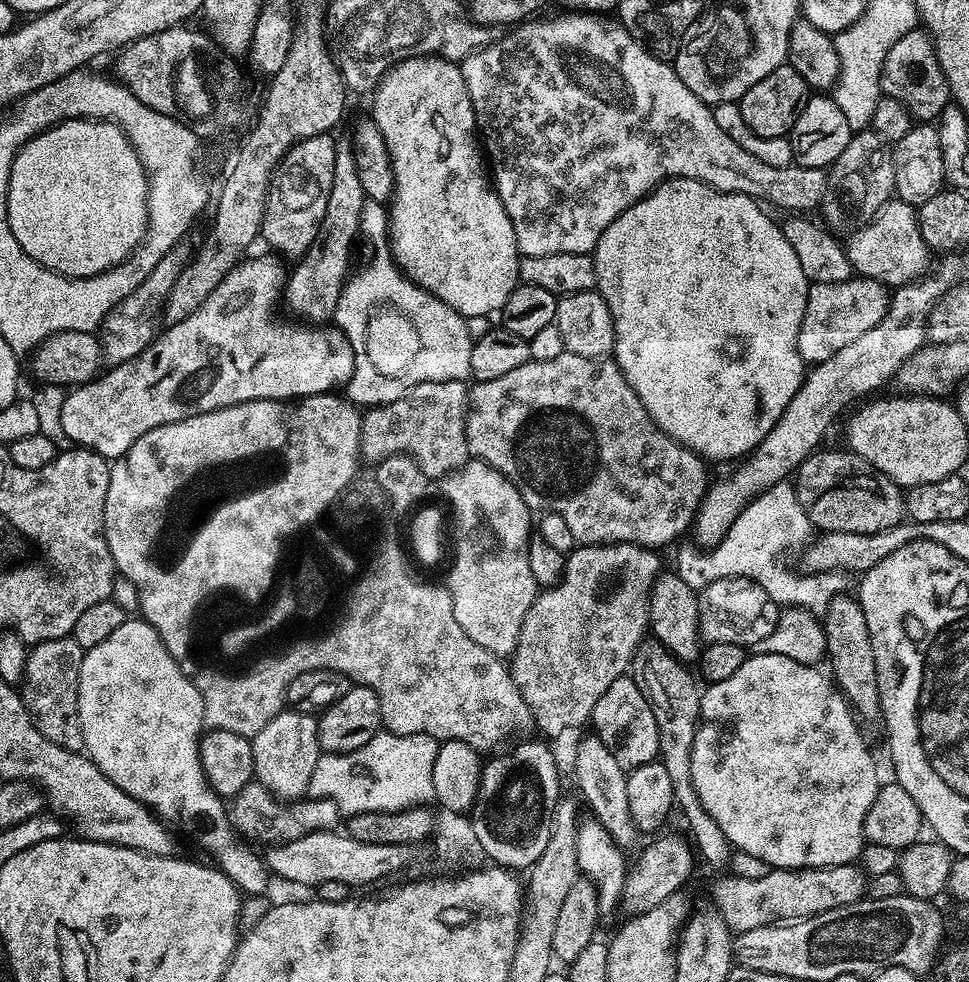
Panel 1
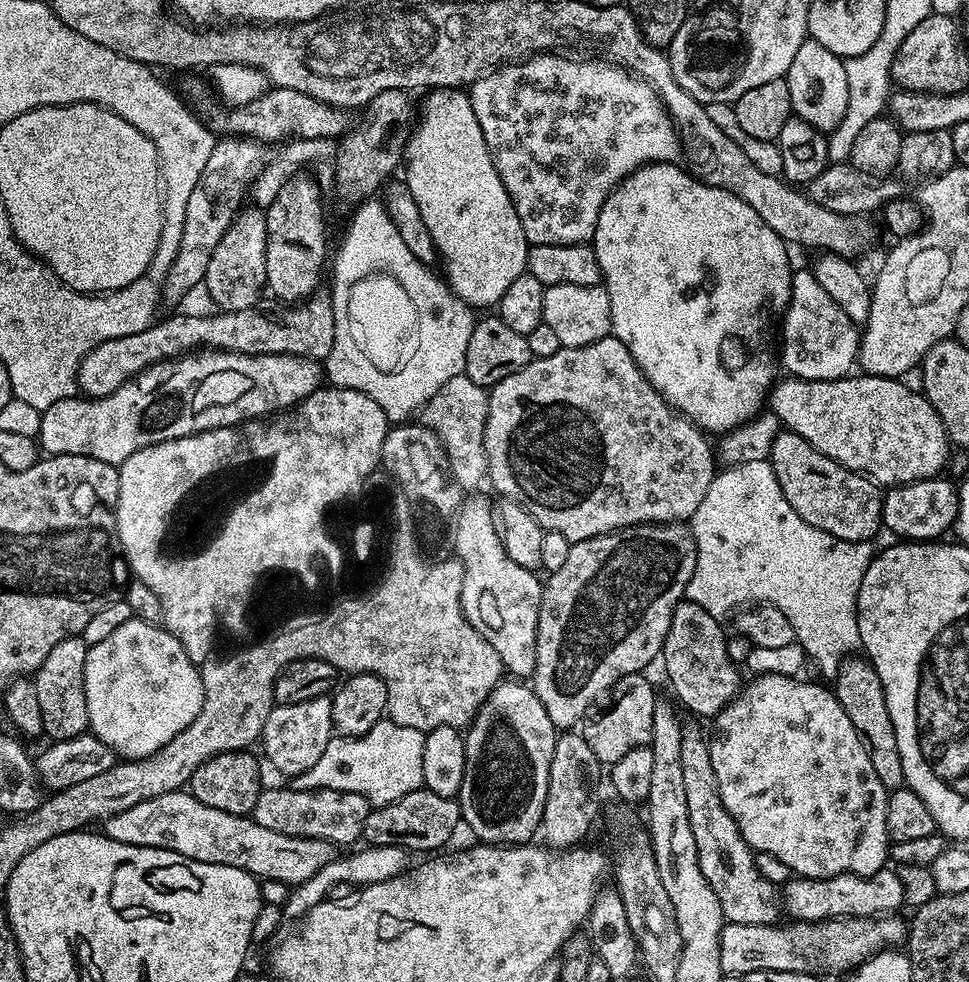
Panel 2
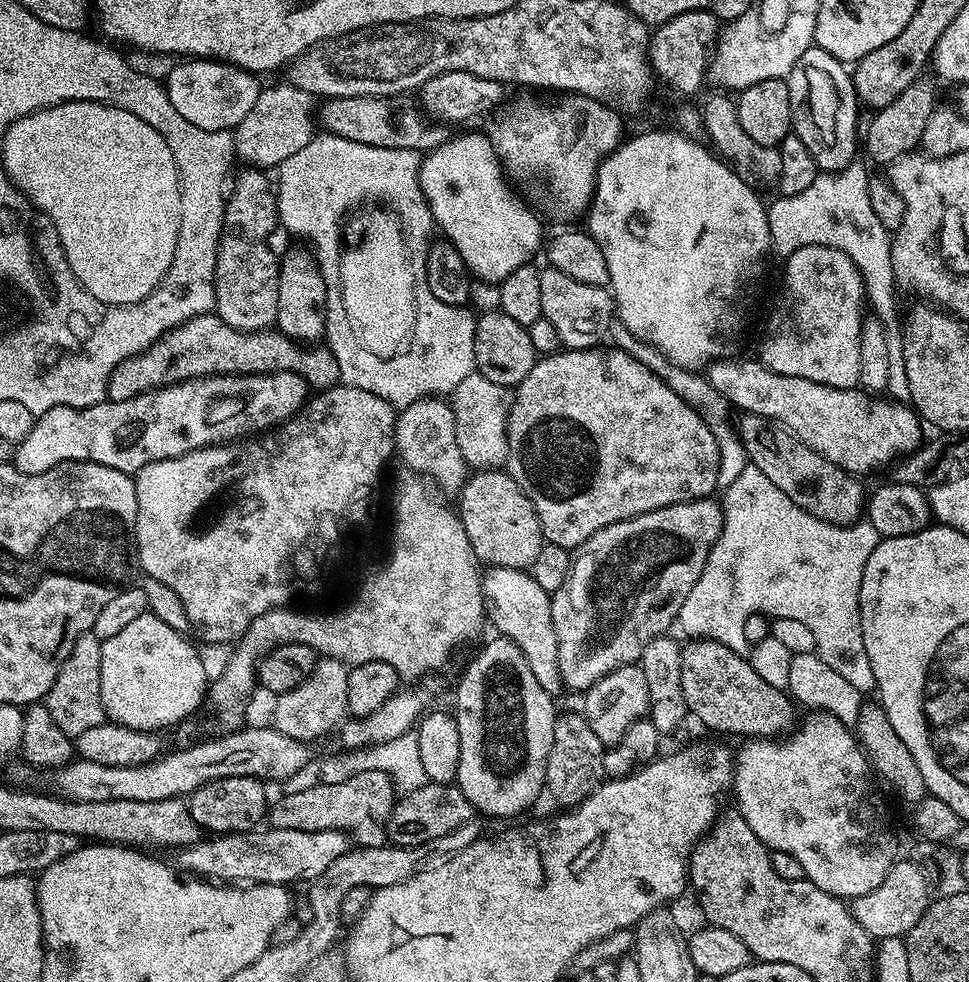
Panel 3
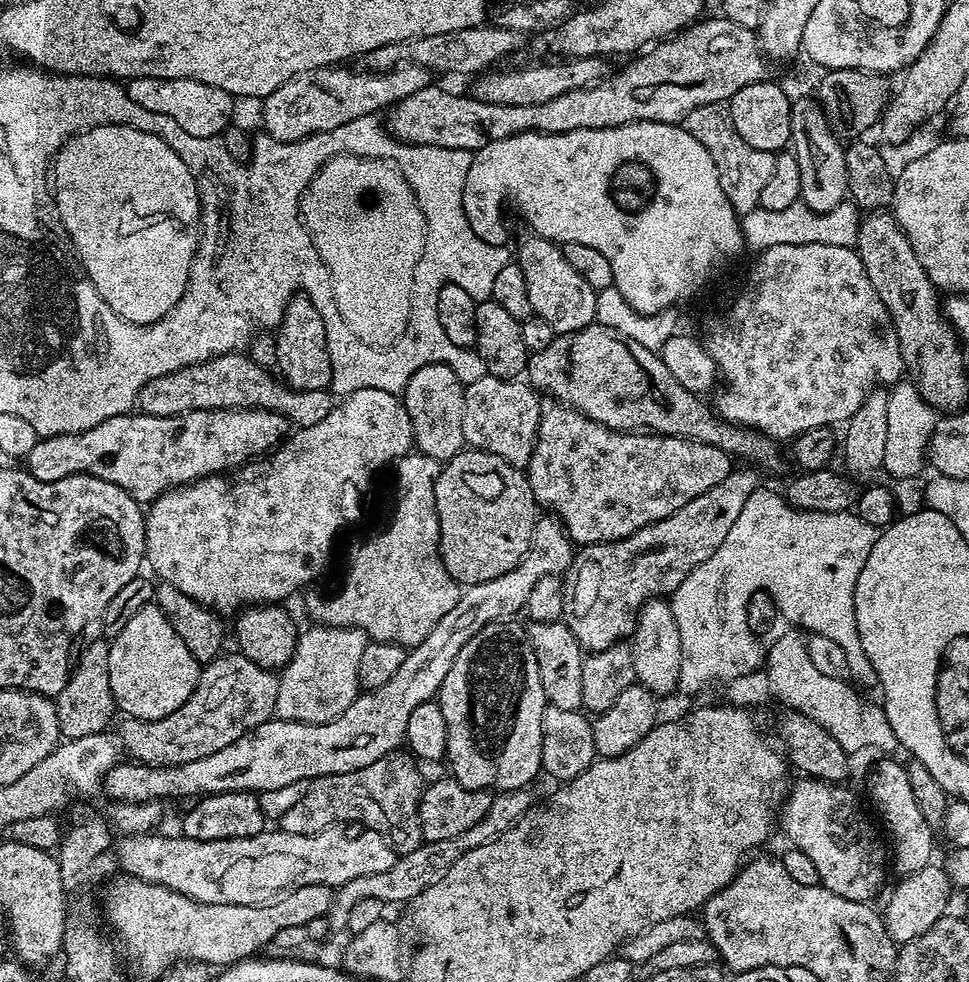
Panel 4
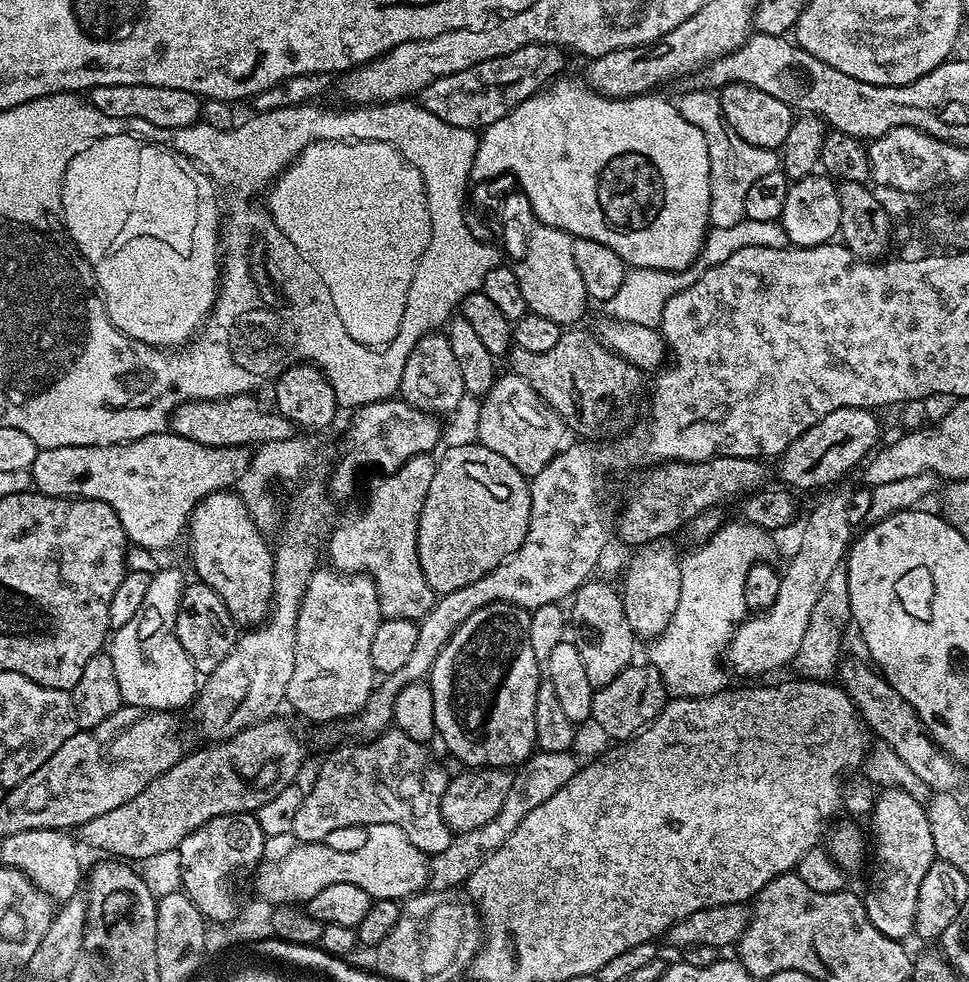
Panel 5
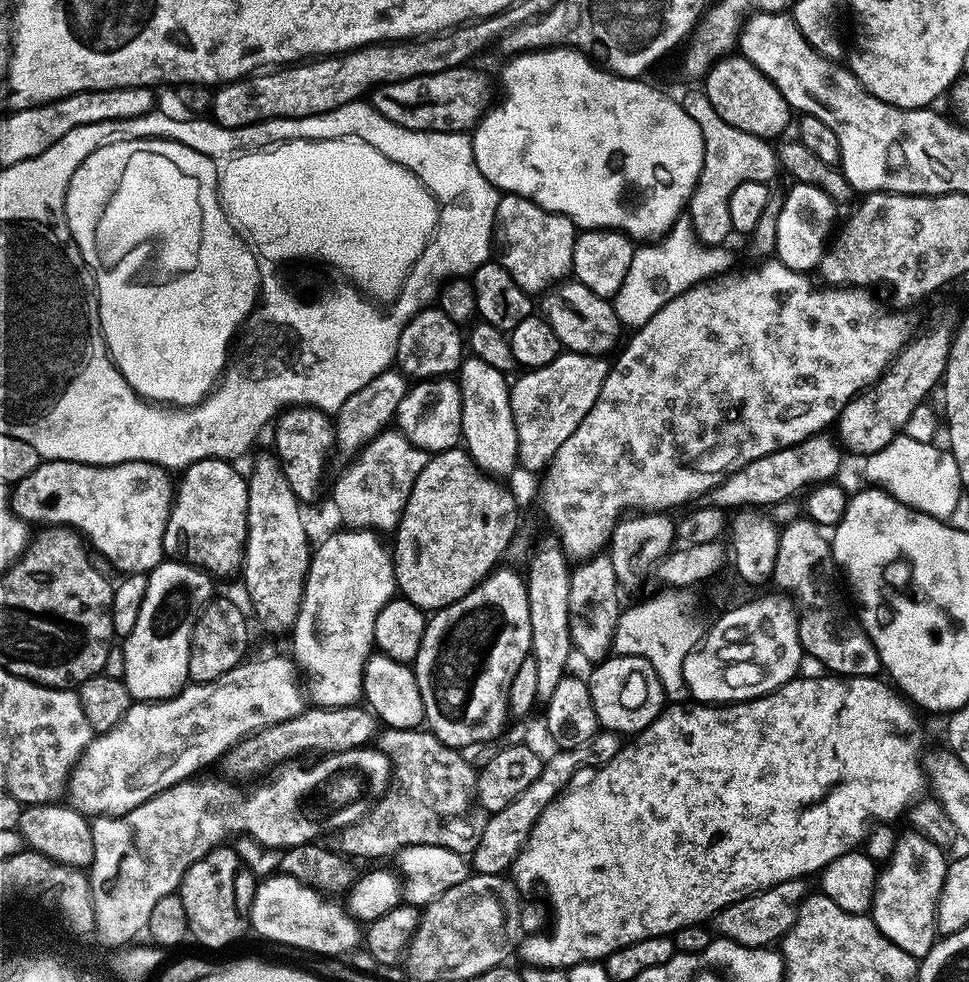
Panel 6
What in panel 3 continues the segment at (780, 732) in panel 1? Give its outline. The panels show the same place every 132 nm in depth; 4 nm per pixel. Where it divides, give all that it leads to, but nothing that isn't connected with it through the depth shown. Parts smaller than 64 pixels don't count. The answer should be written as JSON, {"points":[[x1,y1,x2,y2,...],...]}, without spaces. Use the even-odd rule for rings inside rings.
{"points":[[817,711,810,716,790,738,748,738,740,749,735,749,731,787,736,792,735,807,768,849,791,854,802,862,805,877,814,886,841,898,870,894,870,890,882,886,898,859,884,800,872,785,870,761,850,728,826,712]]}

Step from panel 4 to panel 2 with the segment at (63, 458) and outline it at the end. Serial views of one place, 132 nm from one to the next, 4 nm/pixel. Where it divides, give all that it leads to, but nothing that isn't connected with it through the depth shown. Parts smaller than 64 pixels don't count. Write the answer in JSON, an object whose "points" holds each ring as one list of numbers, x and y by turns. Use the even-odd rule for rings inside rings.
{"points":[[197,350,189,352,183,356,177,356,174,360,163,360,154,366,144,368,134,378,130,378,114,394,109,396,98,396,95,398,81,398,79,395,68,396,62,402,54,402,54,406,43,409,40,413,40,435,38,443,48,456,93,456,107,464,119,465,130,454,142,450,151,444,166,442,167,440,177,440,186,438,195,432,205,432,215,428,235,428,238,424,243,424,245,420,255,420,257,418,267,418,277,412,283,412,293,408,295,404,305,400,311,393,321,387,322,384,322,364,321,361,311,360,305,356,291,356,290,354,242,354,241,352,221,352,219,350]]}

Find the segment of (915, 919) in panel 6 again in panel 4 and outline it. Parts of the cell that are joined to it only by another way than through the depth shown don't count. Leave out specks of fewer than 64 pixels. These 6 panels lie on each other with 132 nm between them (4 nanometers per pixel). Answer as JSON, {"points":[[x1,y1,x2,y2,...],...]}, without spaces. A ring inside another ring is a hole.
{"points":[[882,756,878,759,880,760,871,768,868,776,868,794,873,806,876,807,875,815,878,820,880,815,879,823,890,841,891,867,897,868,901,877,906,877,933,863,934,829,926,822,926,818,922,818,922,810,918,810,918,802,914,799,907,767,902,762,900,764,894,760,896,758,892,756]]}

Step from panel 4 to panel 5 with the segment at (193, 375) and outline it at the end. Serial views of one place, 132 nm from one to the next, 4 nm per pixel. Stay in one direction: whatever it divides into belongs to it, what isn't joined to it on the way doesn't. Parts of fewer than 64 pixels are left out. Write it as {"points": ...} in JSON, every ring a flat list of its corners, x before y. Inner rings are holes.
{"points":[[255,395,227,396,225,400,185,400,172,411,171,431,208,448,239,448,261,445,268,440,290,439,298,429,277,411,266,413,258,406]]}

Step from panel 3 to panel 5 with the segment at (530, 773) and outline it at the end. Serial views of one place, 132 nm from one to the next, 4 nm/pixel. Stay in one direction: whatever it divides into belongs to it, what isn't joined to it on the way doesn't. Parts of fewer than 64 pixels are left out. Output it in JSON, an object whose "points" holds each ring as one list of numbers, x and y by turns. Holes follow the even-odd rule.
{"points":[[487,604,474,610,474,614,454,630,438,658,434,658,426,683,434,698,436,736,448,747,447,755,457,756,468,768,512,770,523,765,536,748,534,702,542,683,542,668,530,647,529,630,529,609,516,604]]}

